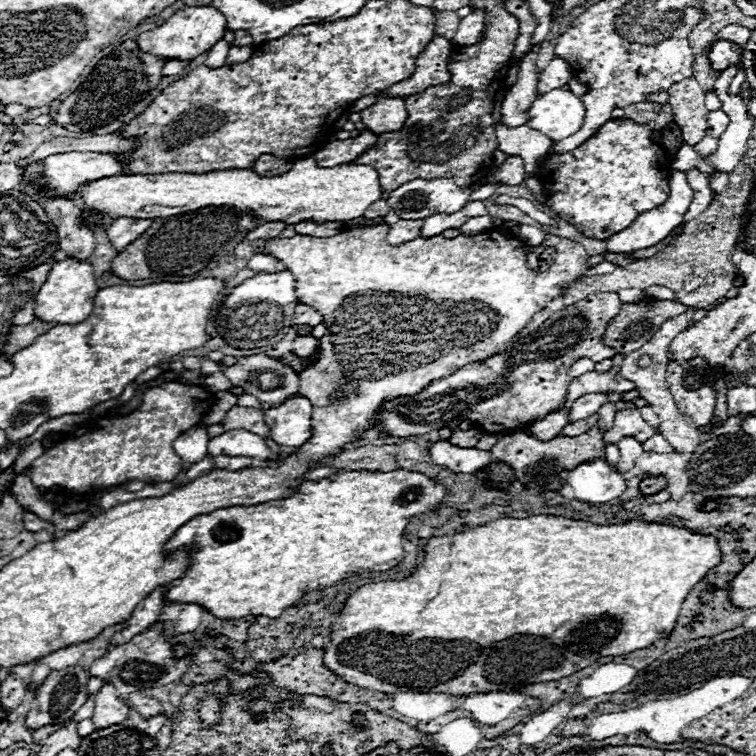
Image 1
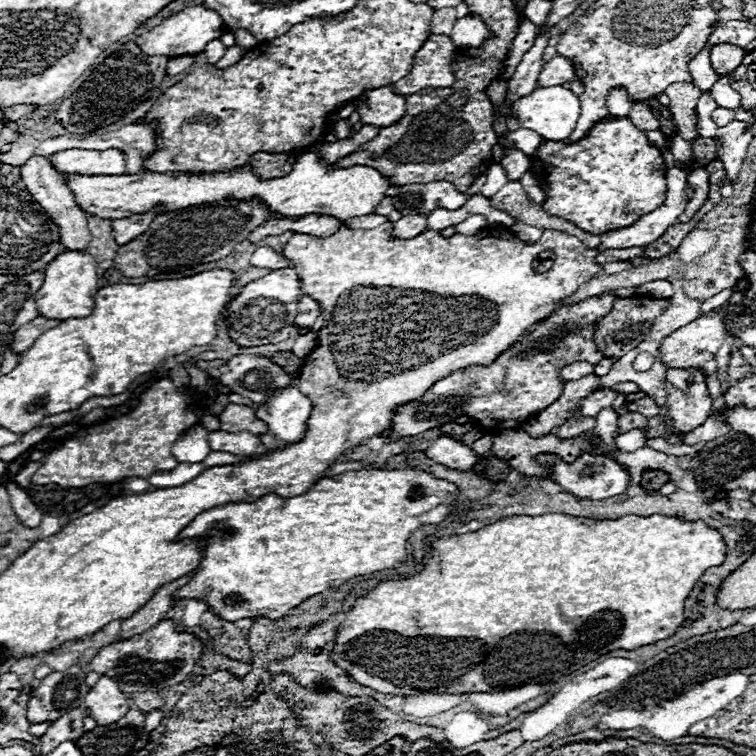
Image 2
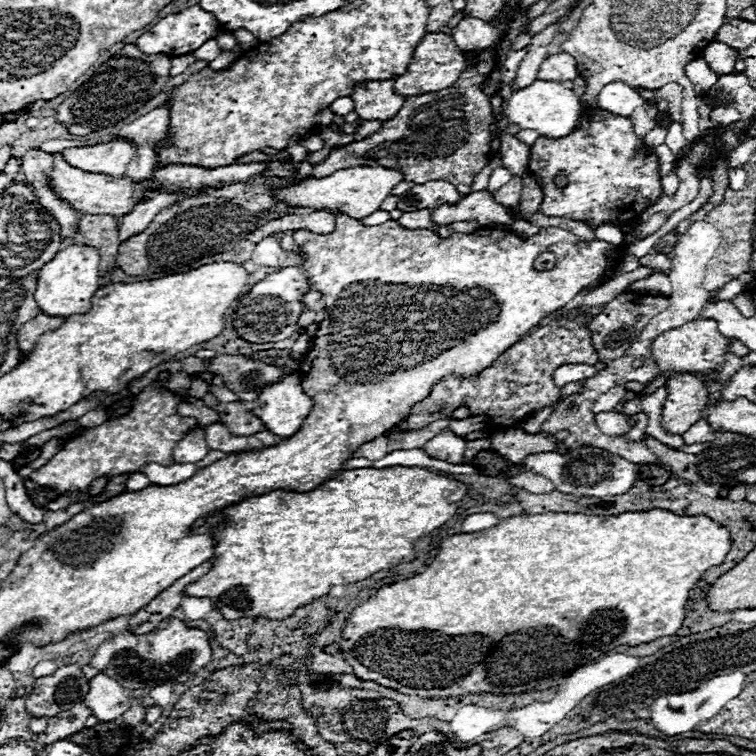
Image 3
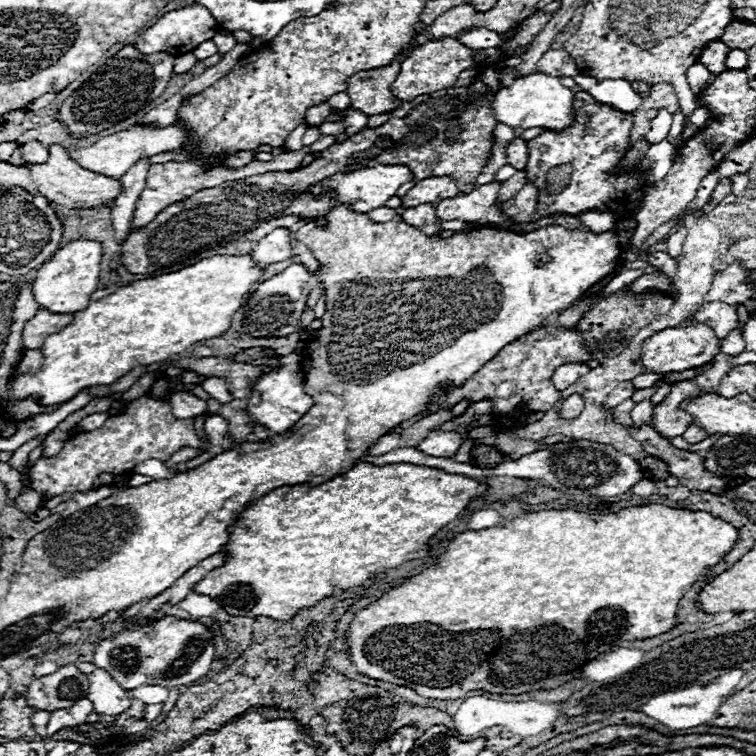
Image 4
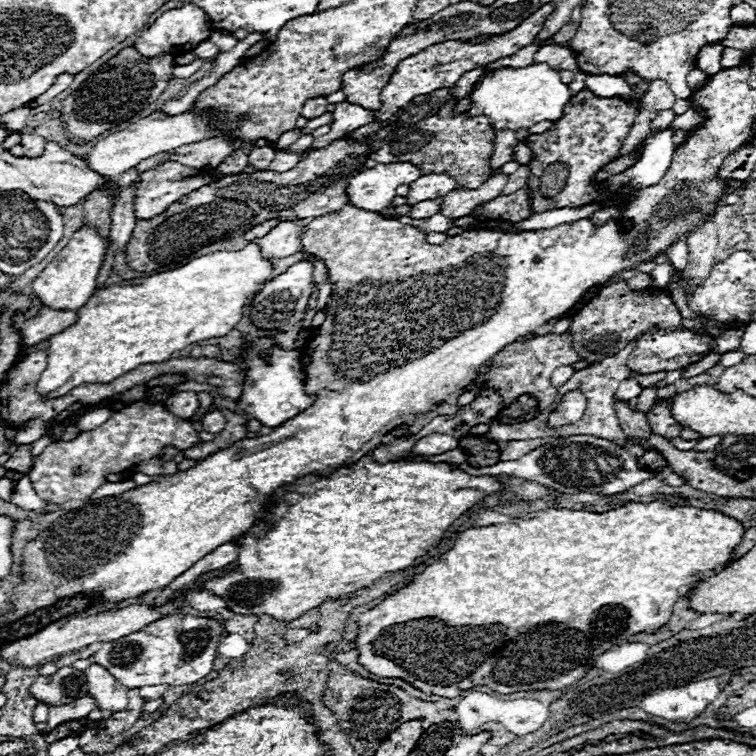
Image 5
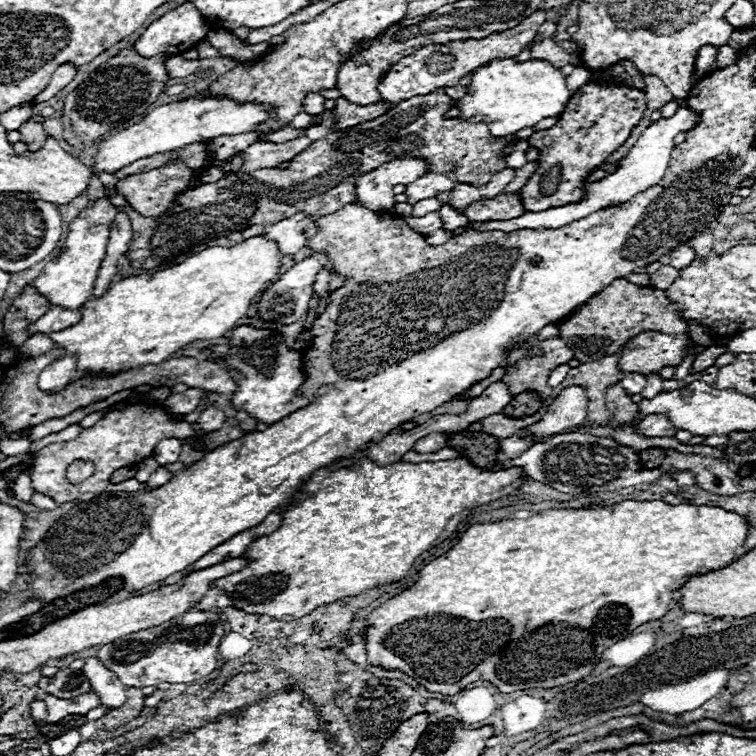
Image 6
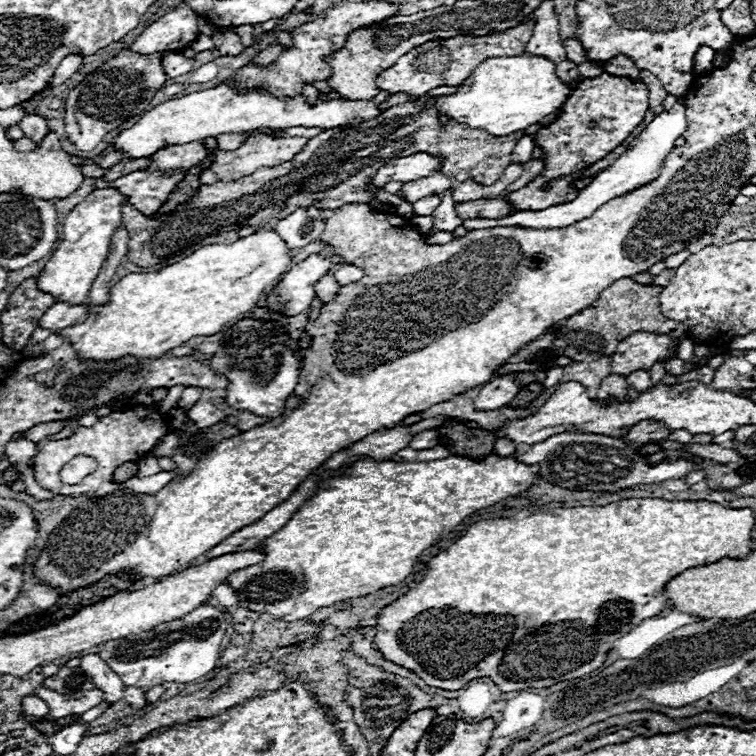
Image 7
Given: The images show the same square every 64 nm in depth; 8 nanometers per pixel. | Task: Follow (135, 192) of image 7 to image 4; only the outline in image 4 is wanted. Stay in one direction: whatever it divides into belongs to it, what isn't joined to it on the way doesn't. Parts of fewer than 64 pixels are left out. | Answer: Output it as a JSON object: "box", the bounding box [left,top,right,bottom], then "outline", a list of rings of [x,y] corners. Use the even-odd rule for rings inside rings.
{"box":[132,108,368,230],"outline":[[[354,108],[344,110],[342,114],[346,116],[344,124],[346,124],[346,134],[348,134],[348,136],[352,136],[354,132],[360,132],[360,130],[366,126],[366,122],[368,122],[368,116],[364,116],[362,112],[358,112],[358,110],[354,110]],[[320,136],[320,140],[314,144],[314,146],[304,146],[300,152],[284,152],[284,154],[278,154],[274,160],[270,162],[250,162],[246,164],[244,168],[224,168],[224,166],[212,166],[210,170],[204,168],[204,166],[198,166],[194,162],[166,162],[166,164],[152,164],[150,166],[150,172],[148,172],[148,180],[146,180],[146,188],[142,190],[138,202],[136,202],[136,208],[134,208],[134,220],[132,220],[132,230],[136,228],[144,228],[146,224],[150,224],[150,220],[154,220],[154,216],[158,212],[162,212],[166,206],[174,204],[174,202],[180,202],[188,196],[192,196],[194,192],[200,192],[204,188],[214,188],[222,182],[228,182],[228,180],[244,180],[248,176],[256,176],[256,174],[264,174],[264,172],[274,172],[274,170],[284,170],[284,172],[290,172],[290,170],[296,170],[300,166],[300,162],[304,160],[306,154],[310,152],[320,152],[324,148],[328,148],[332,142],[336,140],[336,136]]]}

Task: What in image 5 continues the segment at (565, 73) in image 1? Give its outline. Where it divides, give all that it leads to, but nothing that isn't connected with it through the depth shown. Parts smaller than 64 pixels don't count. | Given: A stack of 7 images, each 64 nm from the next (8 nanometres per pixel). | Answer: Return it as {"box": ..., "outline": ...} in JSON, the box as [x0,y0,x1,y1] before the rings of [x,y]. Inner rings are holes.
{"box":[534,44,578,72],"outline":[[[546,44],[546,46],[542,46],[542,48],[534,54],[534,62],[536,62],[536,64],[548,64],[548,66],[552,66],[556,72],[560,72],[560,70],[576,72],[576,70],[578,70],[574,52],[568,50],[566,46],[556,46],[556,44]]]}

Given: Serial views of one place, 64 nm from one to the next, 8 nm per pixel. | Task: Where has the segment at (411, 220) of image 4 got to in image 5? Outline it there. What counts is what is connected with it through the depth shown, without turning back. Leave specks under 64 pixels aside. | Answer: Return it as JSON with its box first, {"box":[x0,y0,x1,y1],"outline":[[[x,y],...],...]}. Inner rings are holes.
{"box":[410,200,440,220],"outline":[[[424,200],[424,202],[418,202],[410,208],[410,218],[414,220],[420,220],[420,218],[430,218],[438,212],[440,208],[440,202],[438,200]]]}

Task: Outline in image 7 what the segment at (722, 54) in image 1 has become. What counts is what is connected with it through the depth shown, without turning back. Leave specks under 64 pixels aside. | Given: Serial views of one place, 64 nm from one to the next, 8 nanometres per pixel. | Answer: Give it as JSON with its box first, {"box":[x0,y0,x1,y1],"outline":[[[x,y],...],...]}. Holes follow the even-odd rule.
{"box":[694,46,714,72],"outline":[[[702,46],[702,48],[698,48],[698,52],[696,52],[696,56],[694,56],[694,70],[696,72],[708,72],[708,70],[712,70],[714,68],[714,50],[712,48],[706,48],[706,46]]]}

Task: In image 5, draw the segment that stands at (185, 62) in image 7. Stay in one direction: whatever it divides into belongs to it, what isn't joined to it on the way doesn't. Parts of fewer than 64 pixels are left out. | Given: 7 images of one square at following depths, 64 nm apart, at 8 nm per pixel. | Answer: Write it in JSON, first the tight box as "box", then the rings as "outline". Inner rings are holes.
{"box":[172,58,204,78],"outline":[[[196,58],[196,60],[194,60],[192,64],[188,64],[188,66],[174,66],[172,76],[174,76],[174,78],[188,78],[188,76],[192,76],[202,64],[204,64],[204,60]]]}

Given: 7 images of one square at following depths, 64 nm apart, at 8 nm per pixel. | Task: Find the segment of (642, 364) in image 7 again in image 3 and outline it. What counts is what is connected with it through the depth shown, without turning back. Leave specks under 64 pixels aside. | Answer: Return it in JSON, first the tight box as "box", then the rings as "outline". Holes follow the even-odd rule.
{"box":[652,320,730,376],"outline":[[[692,320],[690,324],[660,334],[652,342],[652,360],[662,372],[704,372],[704,376],[714,376],[714,372],[724,364],[728,346],[730,338],[718,332],[714,320]]]}

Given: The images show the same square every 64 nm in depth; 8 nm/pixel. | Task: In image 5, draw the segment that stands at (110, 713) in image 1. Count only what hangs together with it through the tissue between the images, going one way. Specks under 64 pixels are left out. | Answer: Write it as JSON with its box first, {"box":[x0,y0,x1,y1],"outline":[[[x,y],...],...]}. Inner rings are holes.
{"box":[86,664,128,712],"outline":[[[92,664],[86,672],[86,682],[88,682],[88,694],[94,696],[96,706],[100,710],[110,710],[110,712],[120,712],[128,706],[128,688],[118,684],[116,678],[102,668],[100,664]]]}

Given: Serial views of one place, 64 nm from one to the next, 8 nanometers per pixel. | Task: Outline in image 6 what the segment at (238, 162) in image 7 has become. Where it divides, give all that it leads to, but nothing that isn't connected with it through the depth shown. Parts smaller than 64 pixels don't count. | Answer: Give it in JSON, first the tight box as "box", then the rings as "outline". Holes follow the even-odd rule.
{"box":[240,136,312,172],"outline":[[[300,136],[296,140],[284,142],[284,144],[272,144],[272,142],[256,142],[252,146],[248,146],[242,154],[244,154],[244,164],[240,172],[254,172],[260,168],[272,168],[284,160],[294,158],[298,152],[306,150],[312,144],[312,140],[308,136]]]}

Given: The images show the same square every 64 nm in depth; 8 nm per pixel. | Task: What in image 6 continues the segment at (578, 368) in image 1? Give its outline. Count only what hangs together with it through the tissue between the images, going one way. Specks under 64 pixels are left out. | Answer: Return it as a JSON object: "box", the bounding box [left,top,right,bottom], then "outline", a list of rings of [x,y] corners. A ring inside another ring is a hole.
{"box":[548,364,570,388],"outline":[[[562,364],[562,366],[554,368],[554,370],[552,370],[552,374],[550,374],[550,378],[548,378],[548,384],[550,384],[552,388],[554,388],[554,386],[558,386],[558,384],[566,378],[568,370],[570,370],[570,366],[568,366],[568,364]]]}

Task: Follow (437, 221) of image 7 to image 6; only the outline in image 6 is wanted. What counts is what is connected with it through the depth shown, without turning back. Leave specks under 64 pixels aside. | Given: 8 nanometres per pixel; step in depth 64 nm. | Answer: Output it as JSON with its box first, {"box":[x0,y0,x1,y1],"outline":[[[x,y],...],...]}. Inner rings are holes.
{"box":[440,204,470,230],"outline":[[[444,204],[440,208],[440,214],[442,214],[442,224],[446,230],[456,230],[456,228],[468,228],[470,226],[470,220],[462,214],[458,214],[456,210],[452,210],[448,204]]]}

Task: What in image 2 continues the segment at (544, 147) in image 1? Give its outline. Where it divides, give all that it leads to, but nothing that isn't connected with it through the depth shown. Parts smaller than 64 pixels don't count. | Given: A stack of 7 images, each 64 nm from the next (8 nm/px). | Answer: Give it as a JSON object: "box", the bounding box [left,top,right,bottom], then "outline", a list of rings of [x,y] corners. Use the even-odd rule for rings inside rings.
{"box":[498,128,545,160],"outline":[[[519,128],[513,132],[506,132],[504,136],[500,136],[498,144],[506,150],[506,148],[518,148],[520,152],[524,152],[530,160],[534,158],[536,150],[545,139],[533,130]]]}

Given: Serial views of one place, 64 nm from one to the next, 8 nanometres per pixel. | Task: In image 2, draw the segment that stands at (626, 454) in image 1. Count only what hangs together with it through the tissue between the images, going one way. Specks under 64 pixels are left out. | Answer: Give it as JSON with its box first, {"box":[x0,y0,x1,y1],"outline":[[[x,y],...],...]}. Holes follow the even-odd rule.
{"box":[616,430,646,452],"outline":[[[632,430],[628,434],[620,434],[616,438],[616,444],[622,452],[634,452],[638,448],[642,448],[646,442],[646,436],[642,436],[642,430]]]}

